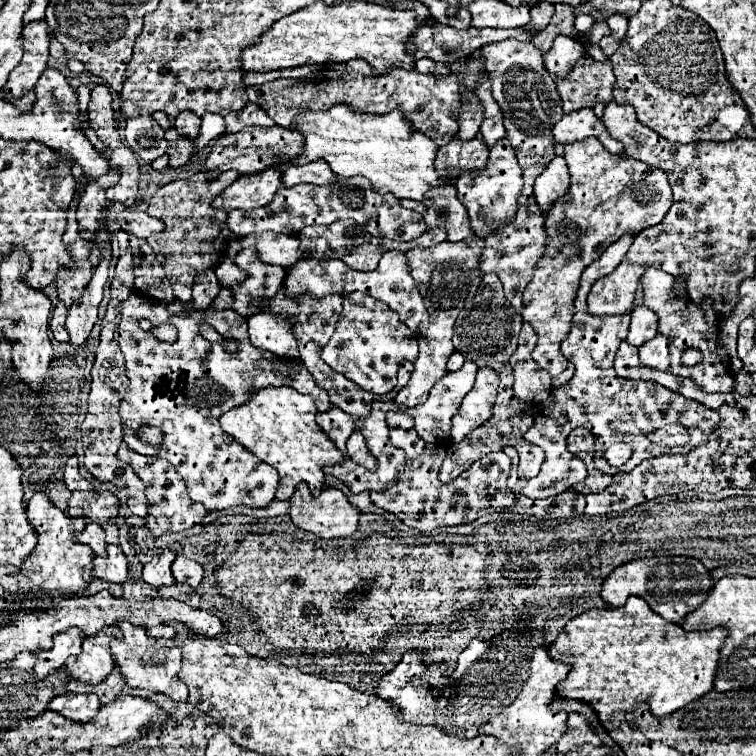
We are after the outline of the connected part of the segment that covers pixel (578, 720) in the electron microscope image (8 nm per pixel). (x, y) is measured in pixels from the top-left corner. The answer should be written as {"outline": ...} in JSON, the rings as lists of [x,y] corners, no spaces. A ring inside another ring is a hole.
{"outline":[[[573,712],[573,714],[569,714],[565,734],[563,734],[563,736],[561,736],[561,740],[557,742],[557,752],[571,750],[573,746],[583,744],[583,742],[595,744],[595,740],[601,740],[601,738],[599,738],[599,734],[591,728],[591,724],[589,724],[581,714]]]}

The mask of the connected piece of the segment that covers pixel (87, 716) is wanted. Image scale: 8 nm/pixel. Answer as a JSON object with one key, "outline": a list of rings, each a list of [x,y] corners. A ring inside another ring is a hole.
{"outline":[[[61,694],[49,702],[49,710],[75,722],[89,722],[97,714],[99,706],[101,704],[95,694]]]}

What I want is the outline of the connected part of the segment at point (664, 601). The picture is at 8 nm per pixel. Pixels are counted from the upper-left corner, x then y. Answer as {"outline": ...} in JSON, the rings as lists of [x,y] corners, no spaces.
{"outline":[[[659,556],[659,558],[637,558],[615,568],[603,582],[601,596],[609,606],[621,606],[629,596],[641,596],[653,612],[669,622],[679,624],[689,612],[697,610],[713,588],[709,570],[695,558],[687,556]]]}

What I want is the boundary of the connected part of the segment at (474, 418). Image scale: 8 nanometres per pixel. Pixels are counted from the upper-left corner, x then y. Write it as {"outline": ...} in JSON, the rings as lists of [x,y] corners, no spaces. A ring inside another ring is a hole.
{"outline":[[[479,368],[475,386],[463,398],[459,412],[453,416],[451,442],[461,442],[473,428],[489,420],[497,398],[497,386],[499,386],[499,374],[491,368]]]}

